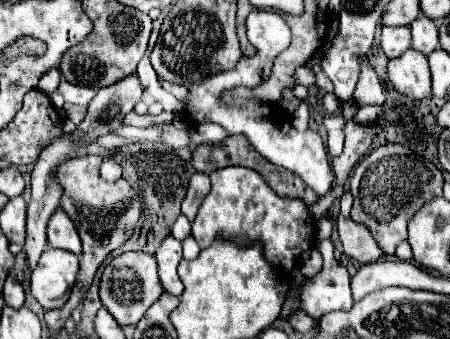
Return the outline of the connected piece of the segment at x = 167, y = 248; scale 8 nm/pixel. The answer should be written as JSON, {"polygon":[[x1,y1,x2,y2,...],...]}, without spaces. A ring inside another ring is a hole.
{"polygon":[[169,234,157,248,155,258,159,264,159,278,161,278,163,290,179,296,183,292,183,284,177,276,177,264,181,260,181,240,177,240,173,234]]}

